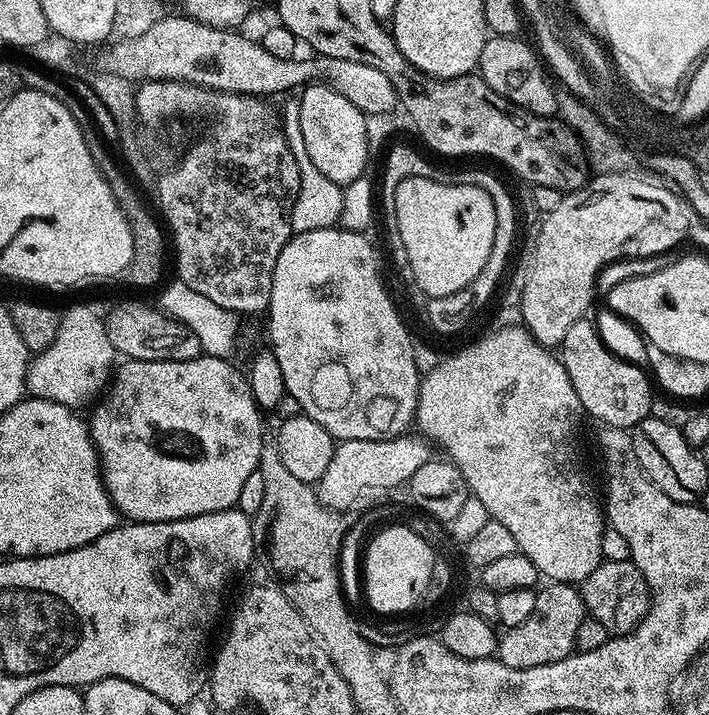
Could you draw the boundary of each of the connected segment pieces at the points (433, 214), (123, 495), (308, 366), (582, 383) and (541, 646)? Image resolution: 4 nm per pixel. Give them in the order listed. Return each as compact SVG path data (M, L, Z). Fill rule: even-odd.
M406 178L398 188L395 199L394 215L397 220L398 234L404 238L425 236L420 248L424 252L409 251L407 271L412 272L412 280L425 292L425 297L443 297L466 288L474 280L490 255L495 228L494 202L485 190L470 185L443 185L442 182L426 178Z
M195 356L192 360L129 360L115 369L106 391L99 397L98 403L91 409L90 431L92 444L100 457L100 471L104 478L104 488L112 500L117 513L132 522L166 522L167 520L185 520L191 516L201 516L211 512L225 512L227 508L236 508L238 494L242 494L242 485L250 474L260 467L262 438L266 425L260 421L262 409L254 402L254 394L248 385L247 375L232 365L231 359L222 356Z
M341 226L326 229L310 230L309 233L298 233L291 236L282 246L282 254L278 254L278 262L272 275L272 289L266 319L268 319L268 340L274 358L278 358L278 366L282 366L282 378L286 382L286 393L296 399L301 413L310 417L318 426L330 433L332 439L341 442L348 439L389 440L392 437L405 435L413 427L416 418L416 407L420 397L420 381L422 375L414 366L414 337L408 333L404 320L398 309L392 305L384 284L380 281L380 272L376 269L376 252L367 240L364 232L351 232Z
M581 318L570 326L570 330L566 330L565 340L558 347L558 356L564 361L564 369L566 374L570 374L574 394L578 394L578 402L582 402L584 411L589 417L592 415L594 419L601 420L599 422L601 425L610 428L627 428L629 430L644 420L640 414L634 414L632 402L624 402L620 380L616 380L616 362L614 362L616 356L600 341L600 334L596 331L596 325L591 319Z
M548 582L545 585L544 589L541 587L536 592L534 614L530 614L530 618L526 618L526 622L521 622L519 626L504 628L502 635L499 637L496 646L496 656L506 666L511 668L546 666L546 662L558 662L577 651L575 638L577 637L578 626L582 625L586 617L586 609L584 600L580 597L580 589L570 584L557 584L555 582Z

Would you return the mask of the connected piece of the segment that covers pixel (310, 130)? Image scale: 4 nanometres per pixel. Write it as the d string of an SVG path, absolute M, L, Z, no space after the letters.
M311 83L301 91L301 124L303 141L306 142L310 160L330 182L345 186L365 175L364 167L368 164L370 149L367 142L366 116L360 112L358 106L336 93L328 84Z

